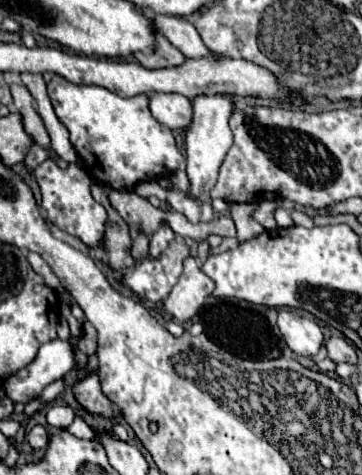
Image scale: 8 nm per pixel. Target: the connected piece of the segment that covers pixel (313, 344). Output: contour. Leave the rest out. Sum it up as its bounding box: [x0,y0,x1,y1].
[278,309,322,357]

